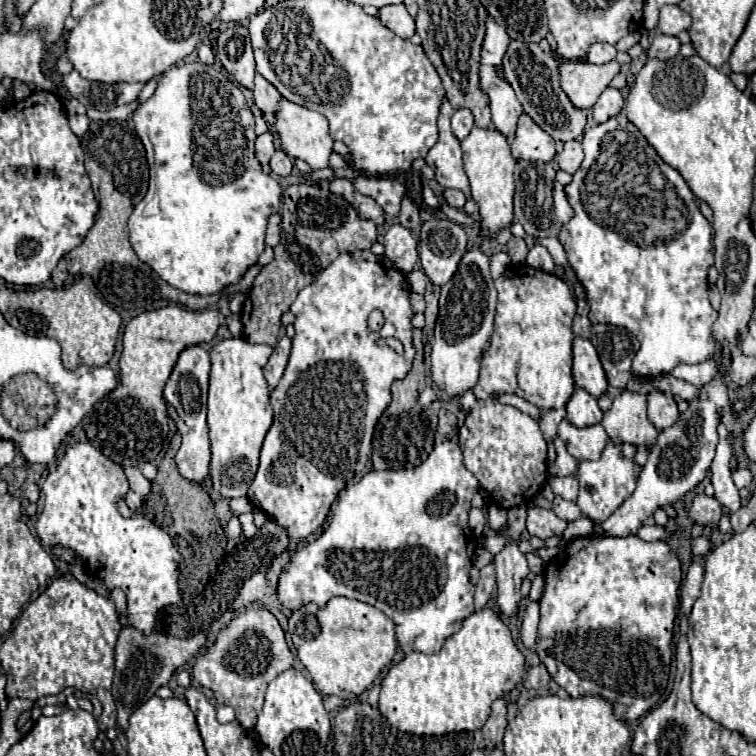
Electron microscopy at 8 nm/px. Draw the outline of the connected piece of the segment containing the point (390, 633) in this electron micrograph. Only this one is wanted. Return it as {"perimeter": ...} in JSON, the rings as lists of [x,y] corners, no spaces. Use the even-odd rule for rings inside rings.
{"perimeter":[[[344,596],[328,600],[324,608],[318,604],[298,608],[288,620],[288,632],[300,662],[312,676],[314,688],[326,696],[334,694],[350,702],[354,702],[376,680],[376,676],[390,666],[398,646],[394,622],[384,616],[384,612]]]}

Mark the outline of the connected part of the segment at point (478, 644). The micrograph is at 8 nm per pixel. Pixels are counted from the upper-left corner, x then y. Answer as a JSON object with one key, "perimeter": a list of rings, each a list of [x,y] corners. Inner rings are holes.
{"perimeter":[[[490,608],[478,610],[468,616],[462,624],[462,630],[452,634],[438,654],[422,654],[412,652],[404,656],[398,664],[394,664],[386,676],[382,678],[380,688],[380,714],[398,730],[418,736],[440,736],[450,732],[474,732],[484,726],[490,716],[490,704],[514,690],[516,684],[524,676],[524,656],[512,642],[508,626],[498,618],[498,614]]]}

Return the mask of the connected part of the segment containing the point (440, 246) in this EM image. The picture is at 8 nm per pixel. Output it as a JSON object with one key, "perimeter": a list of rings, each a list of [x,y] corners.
{"perimeter":[[[430,220],[422,224],[418,254],[426,276],[444,286],[456,272],[466,252],[466,232],[452,220]]]}

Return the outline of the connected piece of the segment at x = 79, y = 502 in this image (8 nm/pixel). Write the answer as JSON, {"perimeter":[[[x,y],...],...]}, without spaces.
{"perimeter":[[[78,442],[70,446],[64,458],[58,462],[56,470],[50,472],[42,484],[42,508],[38,512],[36,534],[46,548],[62,546],[74,550],[78,556],[86,560],[86,566],[92,574],[96,574],[108,590],[122,588],[128,598],[128,620],[130,624],[150,634],[162,622],[162,610],[166,606],[182,606],[180,596],[180,578],[178,578],[178,564],[180,552],[174,546],[168,532],[158,528],[154,522],[146,520],[142,514],[134,514],[132,518],[120,516],[117,502],[125,498],[129,484],[122,466],[108,460],[100,450],[96,450],[90,442]]]}

